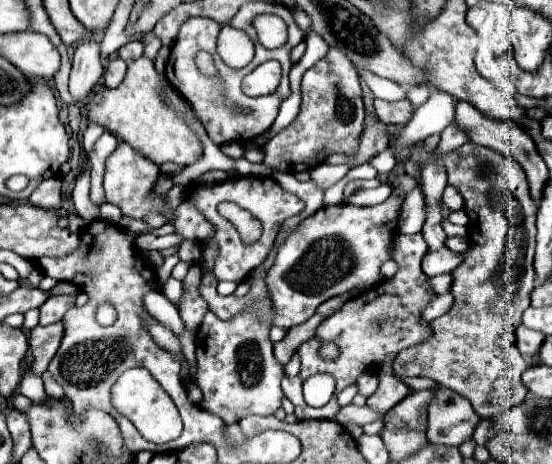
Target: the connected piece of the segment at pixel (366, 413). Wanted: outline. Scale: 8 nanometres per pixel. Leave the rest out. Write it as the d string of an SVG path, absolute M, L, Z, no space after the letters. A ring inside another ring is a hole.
M349 404L349 406L345 406L345 408L339 408L339 412L335 414L335 422L339 422L339 424L343 424L343 426L347 426L347 424L359 424L359 426L363 426L363 424L369 424L369 422L373 422L373 420L377 420L379 418L379 414L375 412L375 410L371 410L369 406L363 406L363 408L359 408L359 406L355 406L355 404Z

